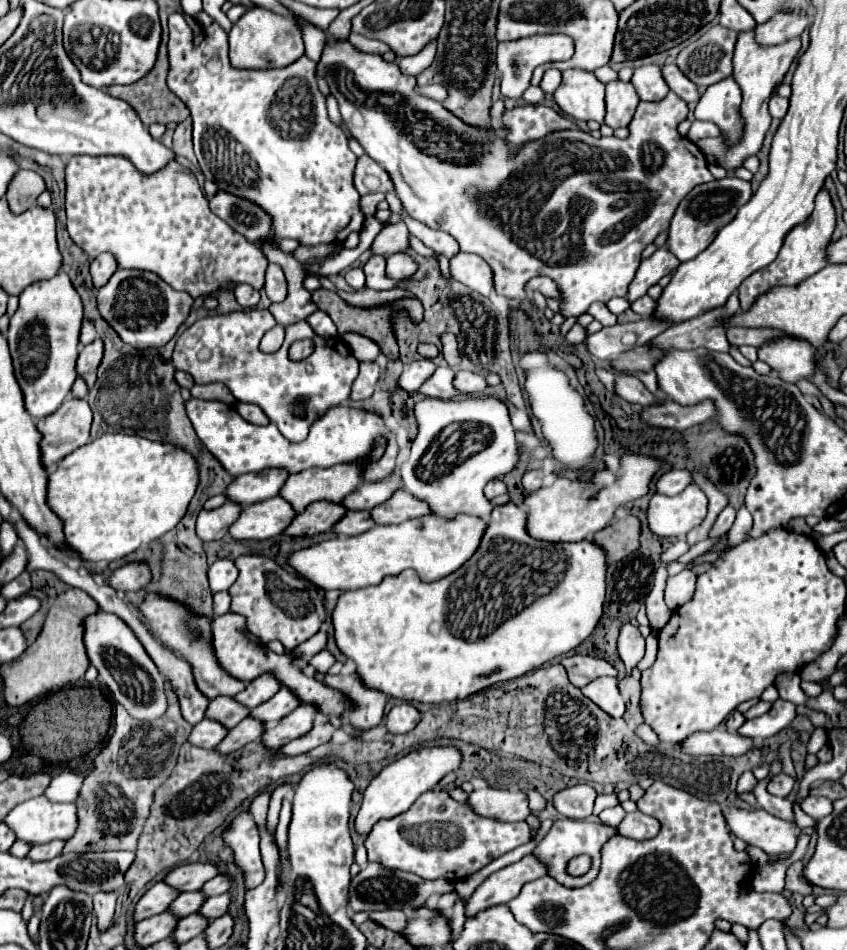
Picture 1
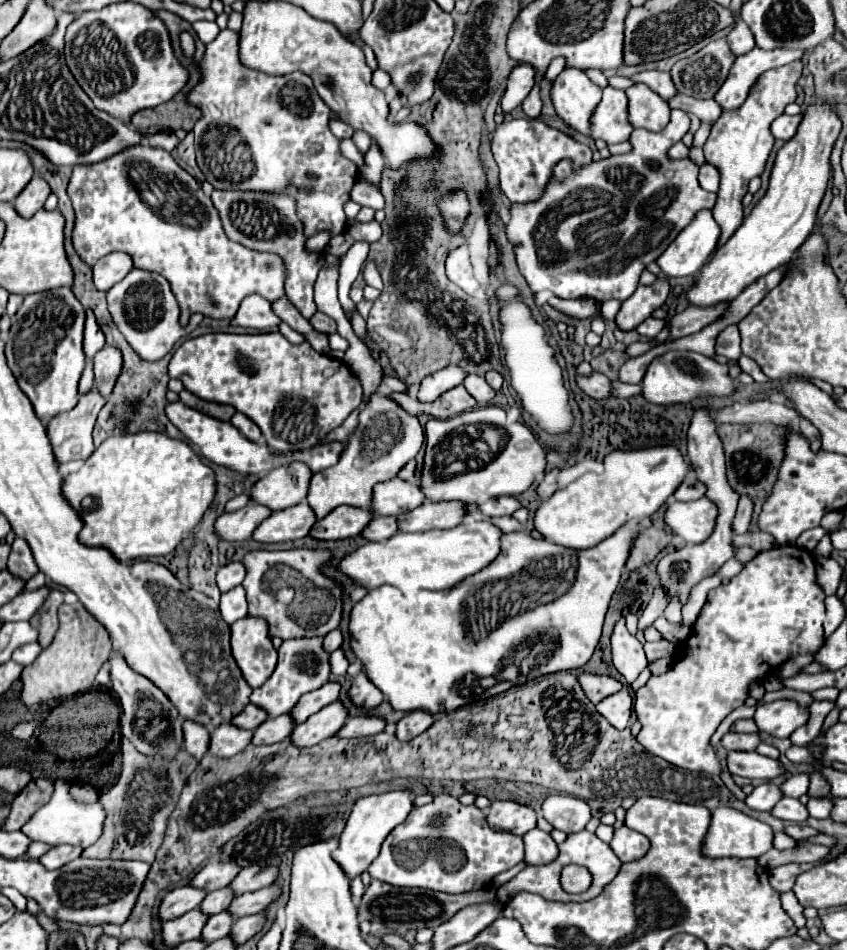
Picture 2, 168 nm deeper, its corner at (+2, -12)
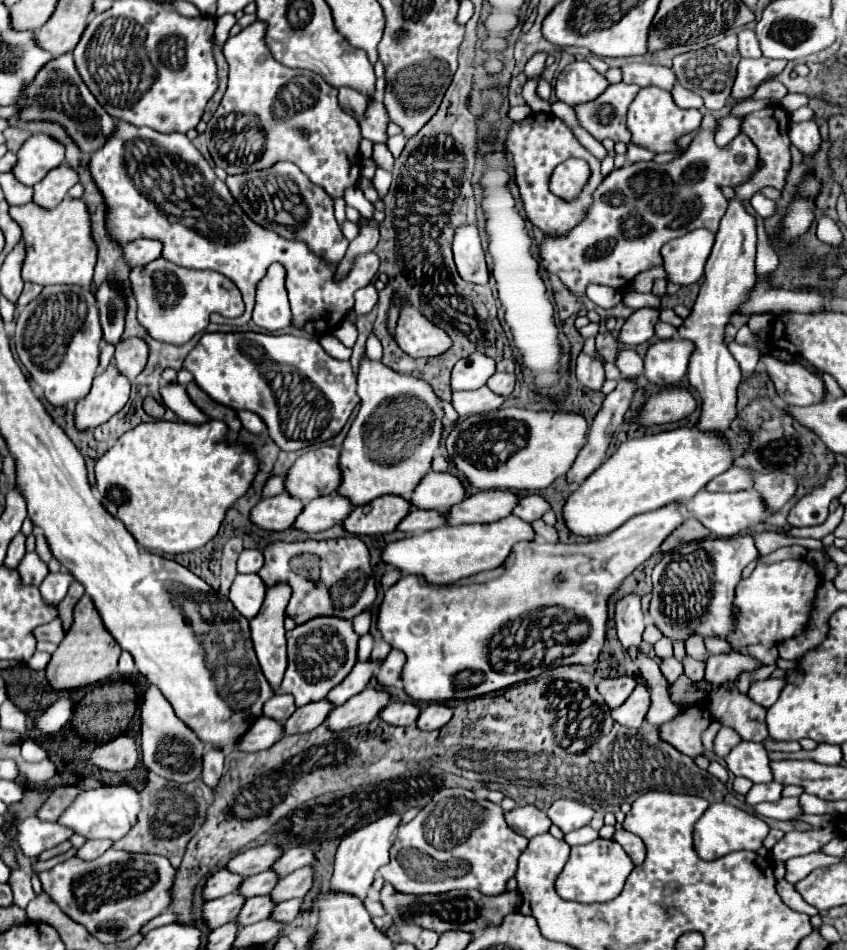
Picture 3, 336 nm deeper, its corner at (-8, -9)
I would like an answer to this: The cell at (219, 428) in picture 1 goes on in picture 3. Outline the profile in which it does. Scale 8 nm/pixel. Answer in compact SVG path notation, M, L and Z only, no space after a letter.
M172 383L172 385L166 385L160 389L160 395L164 399L164 405L170 407L180 421L184 423L206 423L208 421L208 415L204 415L194 403L192 399L188 397L186 389L178 383Z

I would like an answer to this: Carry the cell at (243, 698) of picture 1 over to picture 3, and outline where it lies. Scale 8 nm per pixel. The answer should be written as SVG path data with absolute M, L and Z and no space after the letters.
M316 617L308 623L296 625L292 631L286 631L286 639L288 639L288 669L286 675L280 683L280 687L274 689L274 693L288 693L294 697L296 707L302 707L306 703L312 701L320 701L326 697L326 693L338 685L354 667L356 663L356 641L358 635L352 631L352 621L346 619L338 619L338 617Z

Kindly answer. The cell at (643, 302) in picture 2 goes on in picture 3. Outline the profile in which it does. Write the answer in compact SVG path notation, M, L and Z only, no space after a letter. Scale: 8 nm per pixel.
M638 309L622 325L618 339L624 345L640 345L654 337L654 325L658 321L660 309Z

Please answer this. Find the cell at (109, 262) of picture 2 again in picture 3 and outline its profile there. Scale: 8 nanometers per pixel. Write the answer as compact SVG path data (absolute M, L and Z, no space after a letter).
M136 239L136 241L132 241L132 243L122 247L122 257L124 257L124 263L130 269L134 269L138 265L148 265L150 261L158 259L160 251L162 251L160 241L154 241L154 239Z

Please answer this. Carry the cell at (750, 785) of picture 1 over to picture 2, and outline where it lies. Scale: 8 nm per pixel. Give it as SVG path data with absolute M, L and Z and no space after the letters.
M798 546L772 548L760 552L738 576L708 594L702 616L696 620L694 632L686 642L688 656L676 662L664 676L650 678L648 684L636 692L634 710L638 714L638 722L642 724L636 738L648 752L654 752L664 760L670 760L670 764L686 770L720 774L718 756L708 740L718 724L734 708L744 704L748 698L748 684L770 674L782 662L804 652L816 652L824 644L822 622L826 618L826 594L816 582L814 568L816 564L808 550Z

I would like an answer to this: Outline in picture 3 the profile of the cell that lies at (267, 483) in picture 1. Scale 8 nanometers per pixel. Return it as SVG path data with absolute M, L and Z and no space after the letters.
M318 447L302 457L284 475L286 493L308 503L316 497L330 495L340 485L338 449Z

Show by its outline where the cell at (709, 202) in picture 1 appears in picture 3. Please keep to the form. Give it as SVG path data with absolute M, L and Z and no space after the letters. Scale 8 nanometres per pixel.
M694 229L692 233L670 241L662 247L666 279L678 285L696 283L704 273L704 263L714 245L710 229Z

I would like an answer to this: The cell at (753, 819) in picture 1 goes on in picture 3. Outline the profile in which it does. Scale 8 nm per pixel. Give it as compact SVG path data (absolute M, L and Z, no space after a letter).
M712 803L694 827L694 849L704 861L720 859L732 851L742 851L742 849L758 851L764 847L762 843L764 843L768 831L770 831L770 827L766 825L766 821L756 817L754 813L742 811L728 803Z

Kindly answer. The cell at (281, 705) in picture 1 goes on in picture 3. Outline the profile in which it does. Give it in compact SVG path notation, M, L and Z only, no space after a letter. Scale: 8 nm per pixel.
M364 661L364 663L356 663L352 673L348 673L348 677L328 693L328 701L332 701L332 705L342 705L344 701L348 701L352 695L360 693L366 683L370 681L370 677L378 671L378 665L380 663L370 663L370 661Z

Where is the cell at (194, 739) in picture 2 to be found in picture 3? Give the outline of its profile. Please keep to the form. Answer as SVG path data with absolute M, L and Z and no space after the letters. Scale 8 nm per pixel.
M208 747L204 751L204 761L202 761L202 779L204 783L214 789L218 779L222 777L222 763L224 763L224 751L222 749L212 749Z

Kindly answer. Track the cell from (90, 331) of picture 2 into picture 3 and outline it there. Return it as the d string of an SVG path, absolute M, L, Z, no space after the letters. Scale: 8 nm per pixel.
M104 283L96 291L96 303L100 309L100 325L102 325L104 341L116 345L124 331L124 313L126 313L124 297L114 285Z

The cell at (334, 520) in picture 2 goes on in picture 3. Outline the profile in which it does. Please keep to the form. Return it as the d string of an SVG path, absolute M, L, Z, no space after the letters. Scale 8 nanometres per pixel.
M384 495L370 501L370 505L354 507L352 513L342 521L342 527L352 535L392 533L408 509L410 503L406 499Z

